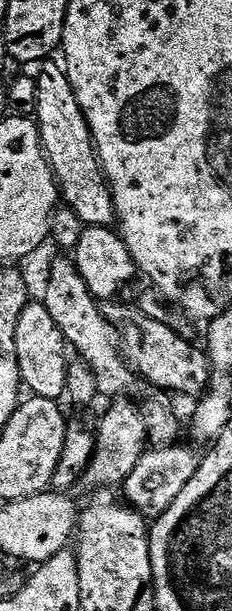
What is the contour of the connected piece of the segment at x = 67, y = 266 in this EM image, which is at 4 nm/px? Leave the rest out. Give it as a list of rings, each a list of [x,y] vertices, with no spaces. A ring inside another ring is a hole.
[[[63,258],[54,259],[51,266],[51,274],[45,282],[45,299],[43,301],[45,309],[51,314],[51,318],[61,328],[61,333],[65,335],[66,341],[73,344],[89,359],[90,369],[94,373],[112,366],[118,356],[114,349],[114,335],[110,328],[97,319],[97,314],[101,310],[98,301],[89,293],[89,287],[85,280],[80,276],[76,263],[72,259]]]

